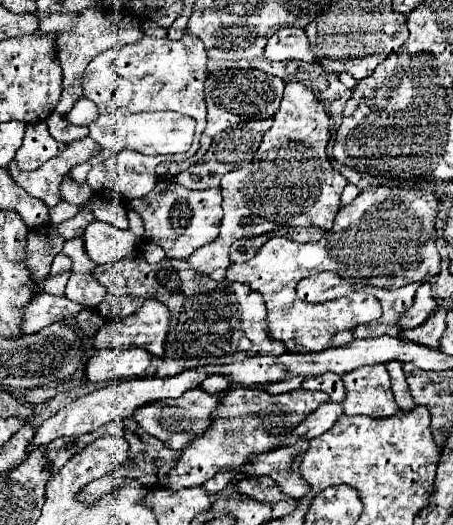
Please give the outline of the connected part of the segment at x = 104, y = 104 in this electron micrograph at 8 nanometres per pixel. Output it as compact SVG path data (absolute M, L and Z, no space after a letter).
M186 34L180 40L142 36L140 42L110 48L98 54L86 68L82 86L84 96L90 98L100 114L108 112L156 112L174 110L196 120L194 148L182 154L182 160L190 158L198 150L198 140L206 128L206 104L204 104L204 80L206 80L206 48L200 38Z

